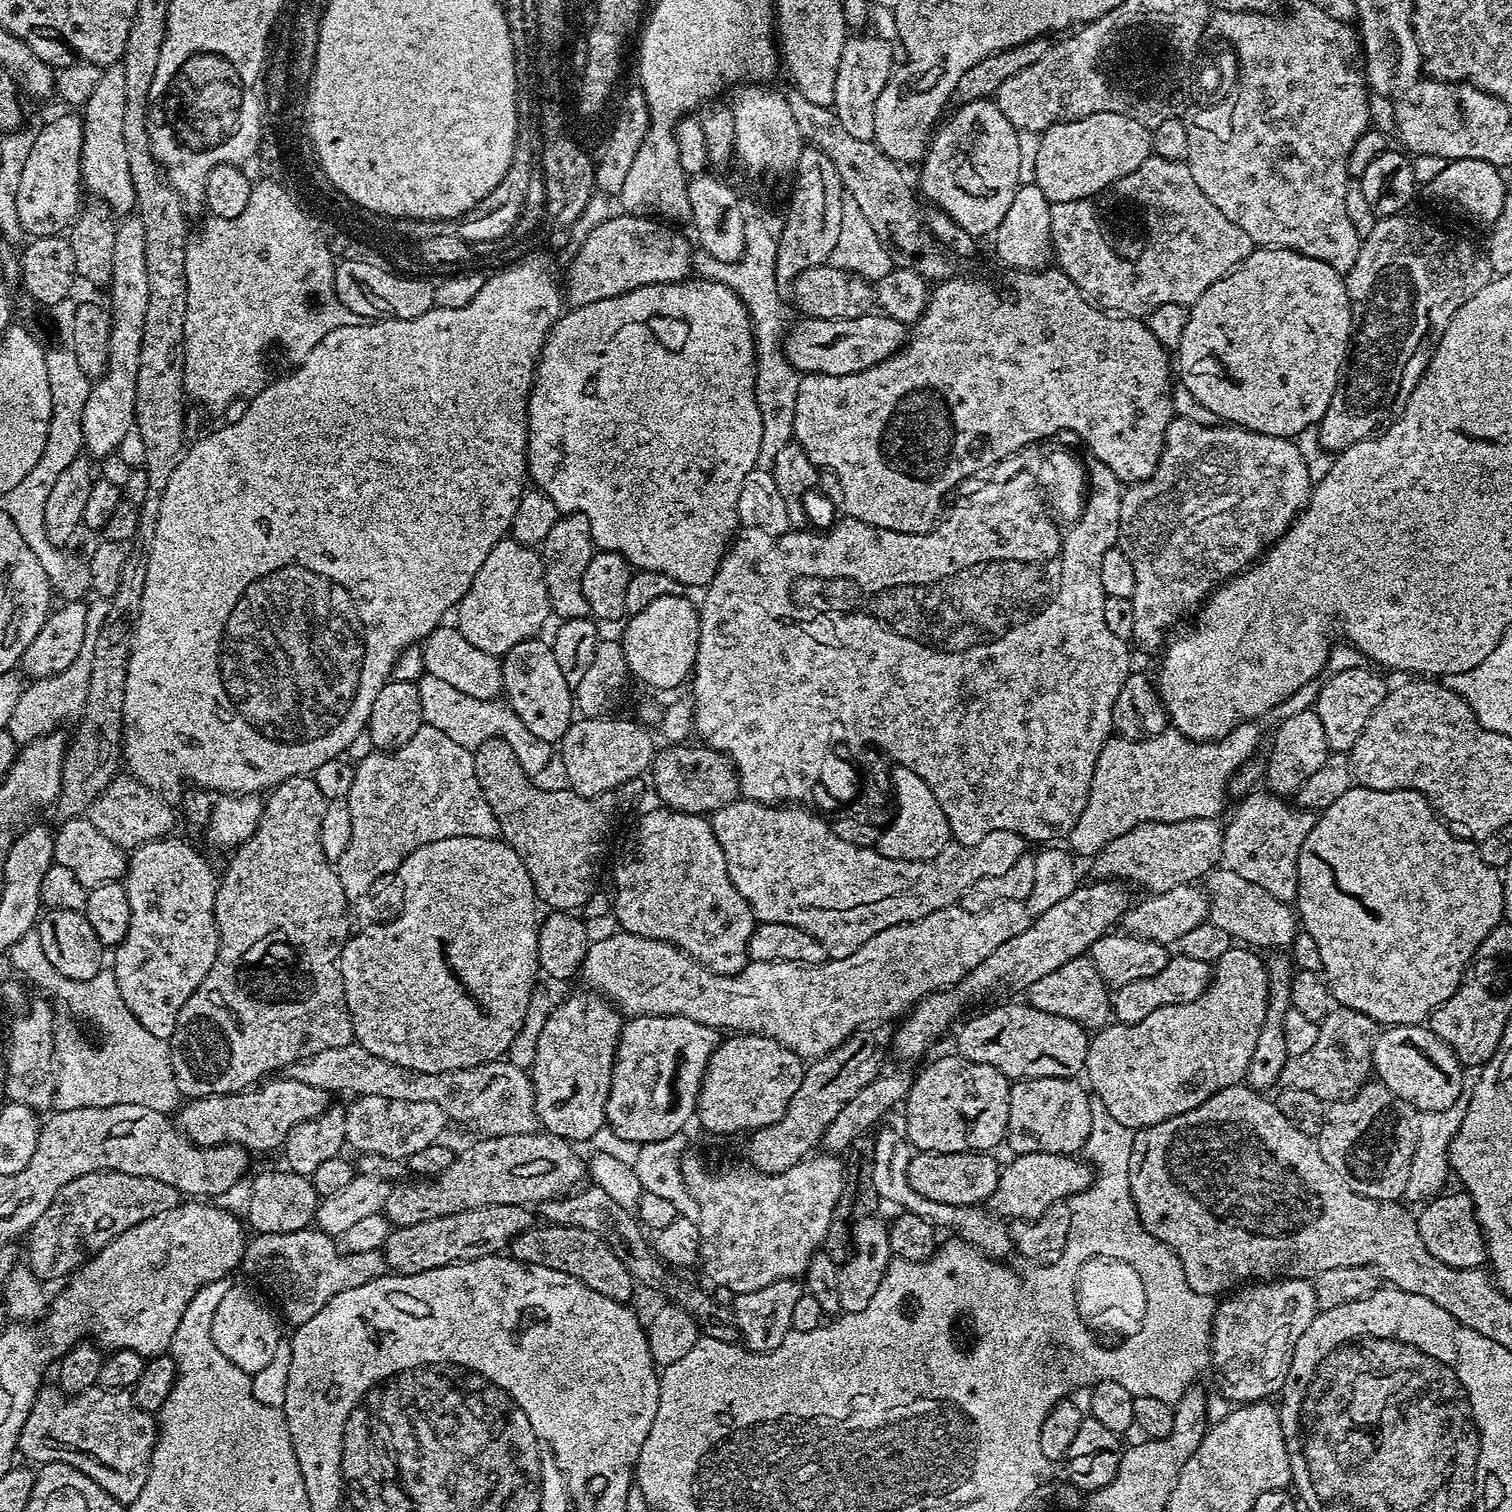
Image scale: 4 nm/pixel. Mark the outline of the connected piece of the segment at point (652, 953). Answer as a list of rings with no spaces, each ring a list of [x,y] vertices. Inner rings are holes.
[[[1003,900],[981,912],[953,906],[934,910],[934,914],[926,914],[920,920],[890,926],[882,930],[882,934],[874,934],[870,942],[862,942],[862,946],[858,946],[858,950],[854,950],[854,954],[846,958],[828,958],[823,964],[754,960],[732,976],[723,976],[703,968],[694,957],[686,955],[675,944],[616,930],[613,936],[604,936],[601,940],[593,939],[589,943],[578,976],[588,983],[585,985],[597,996],[611,1002],[621,1017],[690,1018],[690,1022],[698,1022],[717,1030],[729,1028],[727,1031],[732,1034],[765,1036],[786,1046],[786,1050],[790,1050],[801,1060],[811,1062],[834,1050],[856,1032],[872,1026],[875,1020],[895,1021],[931,992],[942,992],[945,988],[952,987],[963,976],[970,974],[970,970],[974,970],[974,966],[978,966],[982,958],[994,954],[994,950],[998,950],[1002,942],[1022,934],[1022,930],[1026,930],[1033,919],[1027,903],[1022,900]]]

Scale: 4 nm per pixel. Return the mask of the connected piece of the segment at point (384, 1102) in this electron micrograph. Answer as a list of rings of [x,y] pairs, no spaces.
[[[357,1096],[351,1101],[352,1105],[344,1108],[346,1118],[345,1145],[353,1148],[353,1153],[376,1154],[382,1158],[390,1158],[397,1162],[407,1161],[410,1154],[418,1154],[425,1146],[437,1143],[444,1132],[444,1127],[449,1127],[448,1115],[434,1102],[394,1102],[394,1098],[378,1098],[377,1096]]]

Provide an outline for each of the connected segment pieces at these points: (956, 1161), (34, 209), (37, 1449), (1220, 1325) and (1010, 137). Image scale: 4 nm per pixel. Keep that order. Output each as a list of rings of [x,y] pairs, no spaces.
[[[916,1152],[908,1163],[910,1186],[922,1198],[954,1206],[983,1205],[998,1186],[1001,1165],[987,1152]]]
[[[79,115],[56,116],[37,131],[34,146],[23,167],[17,194],[21,228],[29,237],[67,233],[82,211],[81,162],[84,122]]]
[[[52,1386],[41,1387],[40,1393],[34,1398],[34,1406],[26,1414],[26,1422],[22,1422],[22,1430],[20,1431],[20,1442],[18,1445],[19,1455],[25,1456],[33,1465],[41,1464],[65,1464],[66,1466],[74,1466],[74,1470],[78,1470],[82,1474],[86,1474],[94,1482],[98,1482],[98,1486],[102,1486],[102,1490],[106,1490],[106,1494],[113,1496],[119,1504],[130,1505],[134,1502],[134,1498],[138,1498],[138,1494],[142,1494],[142,1486],[146,1486],[146,1474],[150,1470],[150,1462],[152,1461],[152,1451],[156,1445],[156,1437],[158,1435],[158,1420],[151,1412],[144,1412],[132,1400],[131,1391],[115,1392],[109,1388],[95,1387],[86,1390],[77,1396],[65,1396],[59,1387]]]
[[[1273,1278],[1267,1282],[1252,1282],[1247,1286],[1237,1287],[1217,1303],[1216,1312],[1212,1315],[1210,1360],[1214,1368],[1216,1364],[1220,1371],[1225,1390],[1236,1402],[1268,1400],[1283,1389],[1290,1362],[1294,1358],[1294,1346],[1298,1346],[1298,1338],[1302,1338],[1306,1326],[1310,1326],[1317,1311],[1315,1287],[1308,1280],[1287,1278]]]
[[[991,99],[962,104],[955,111],[945,124],[943,121],[939,125],[938,131],[931,137],[930,147],[918,168],[918,192],[923,199],[925,196],[930,203],[937,204],[943,215],[954,218],[962,230],[971,236],[983,238],[987,232],[995,233],[999,229],[1002,218],[1006,218],[1010,202],[1014,202],[1014,194],[1021,186],[1018,174],[1018,129]]]

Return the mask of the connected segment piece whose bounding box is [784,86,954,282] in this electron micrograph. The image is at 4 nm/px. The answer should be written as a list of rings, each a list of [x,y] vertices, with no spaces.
[[[790,86],[790,98],[784,98],[784,101],[790,108],[790,114],[793,115],[805,143],[822,150],[830,158],[830,162],[834,163],[845,193],[854,198],[862,215],[866,217],[866,222],[870,222],[874,234],[878,234],[893,265],[912,270],[927,282],[949,280],[954,274],[953,257],[947,251],[937,250],[935,247],[932,249],[928,245],[928,236],[920,225],[920,208],[916,205],[918,196],[913,185],[911,188],[904,177],[905,169],[891,160],[875,142],[851,137],[843,129],[835,109],[813,104],[796,87]]]

